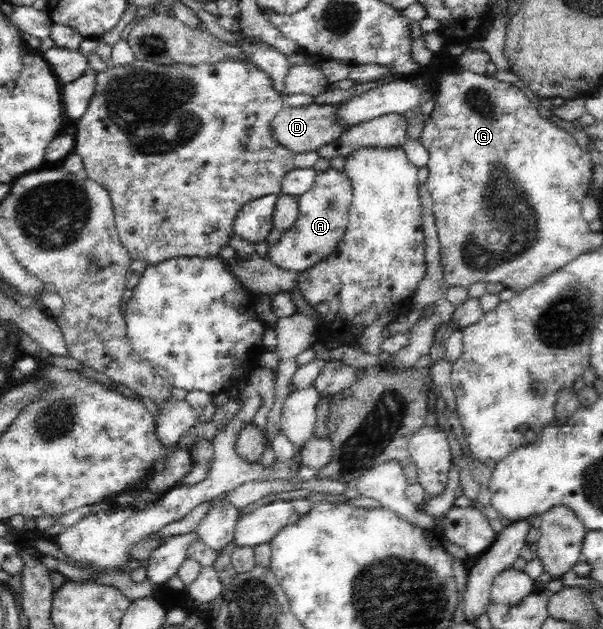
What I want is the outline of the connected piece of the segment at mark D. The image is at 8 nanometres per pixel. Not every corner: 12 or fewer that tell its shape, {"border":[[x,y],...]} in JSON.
{"border":[[335,104],[284,107],[271,136],[292,153],[316,151],[345,130]]}

